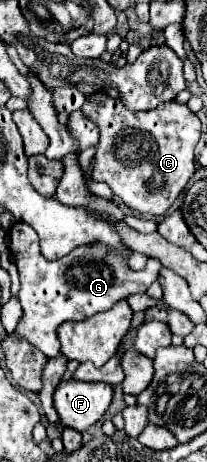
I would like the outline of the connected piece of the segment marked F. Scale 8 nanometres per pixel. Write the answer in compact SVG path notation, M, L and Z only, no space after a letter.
M74 378L62 380L54 390L54 408L60 416L60 424L84 432L108 410L112 394L112 386L80 382Z

